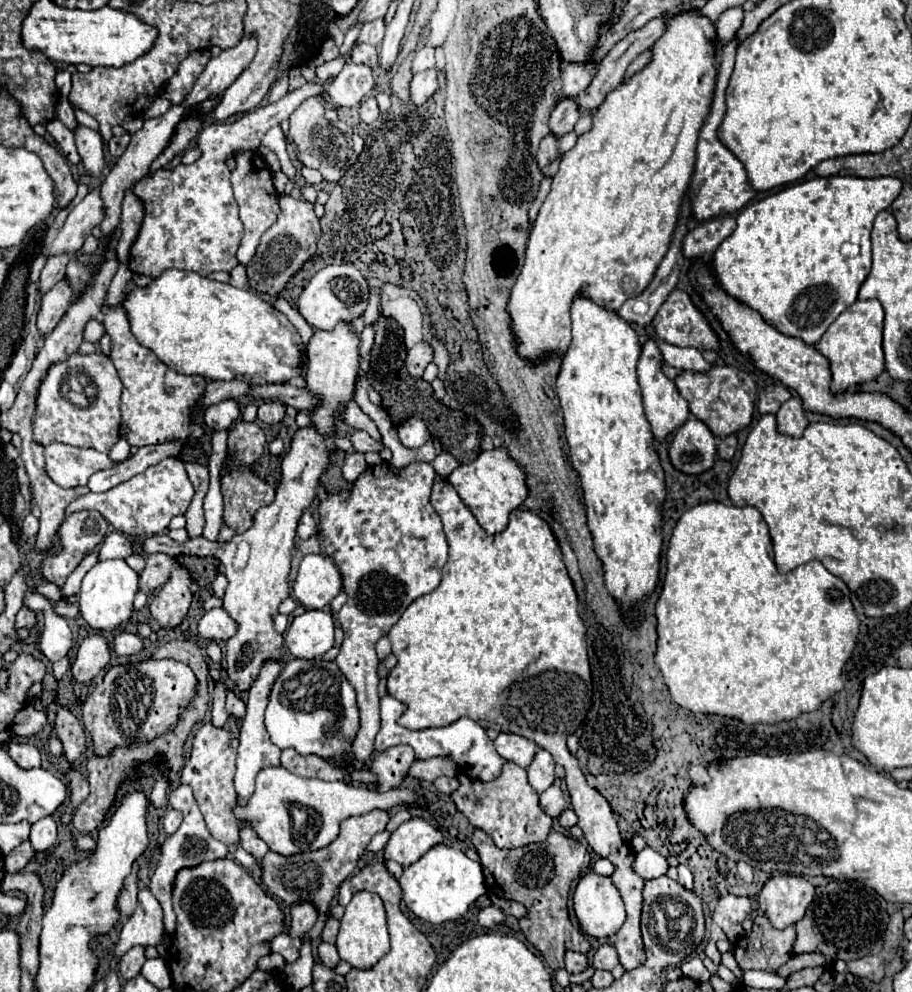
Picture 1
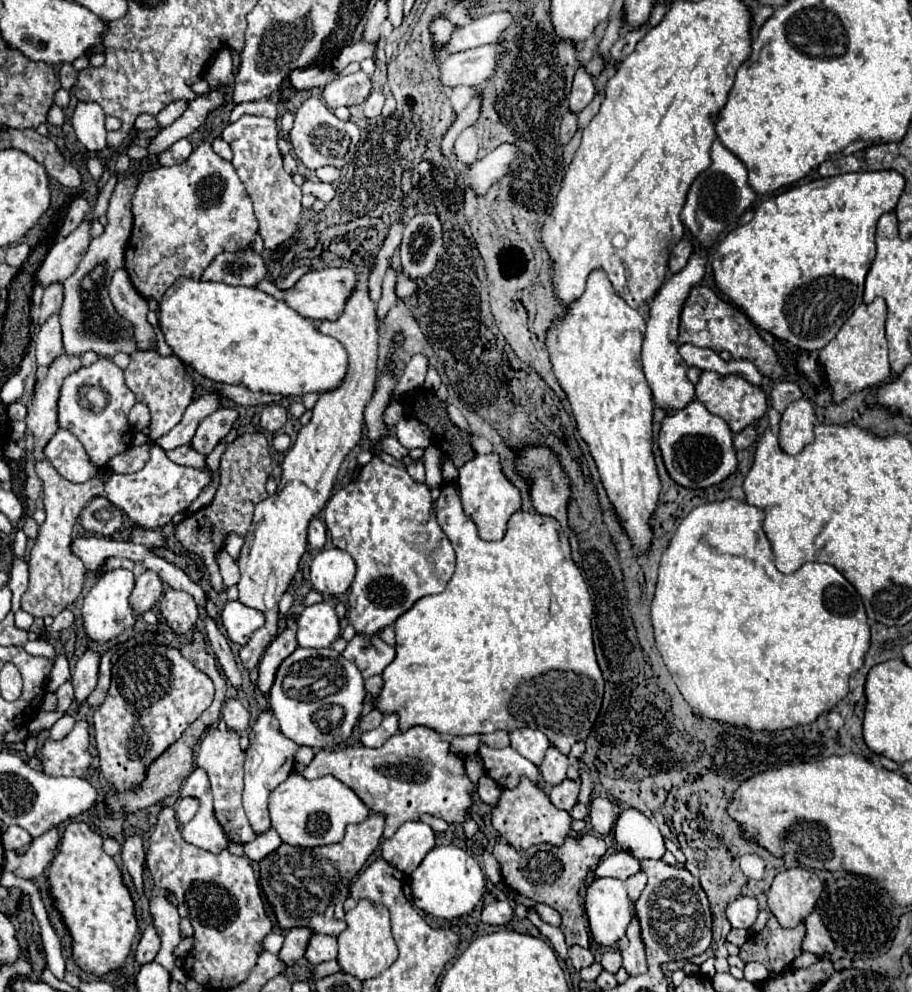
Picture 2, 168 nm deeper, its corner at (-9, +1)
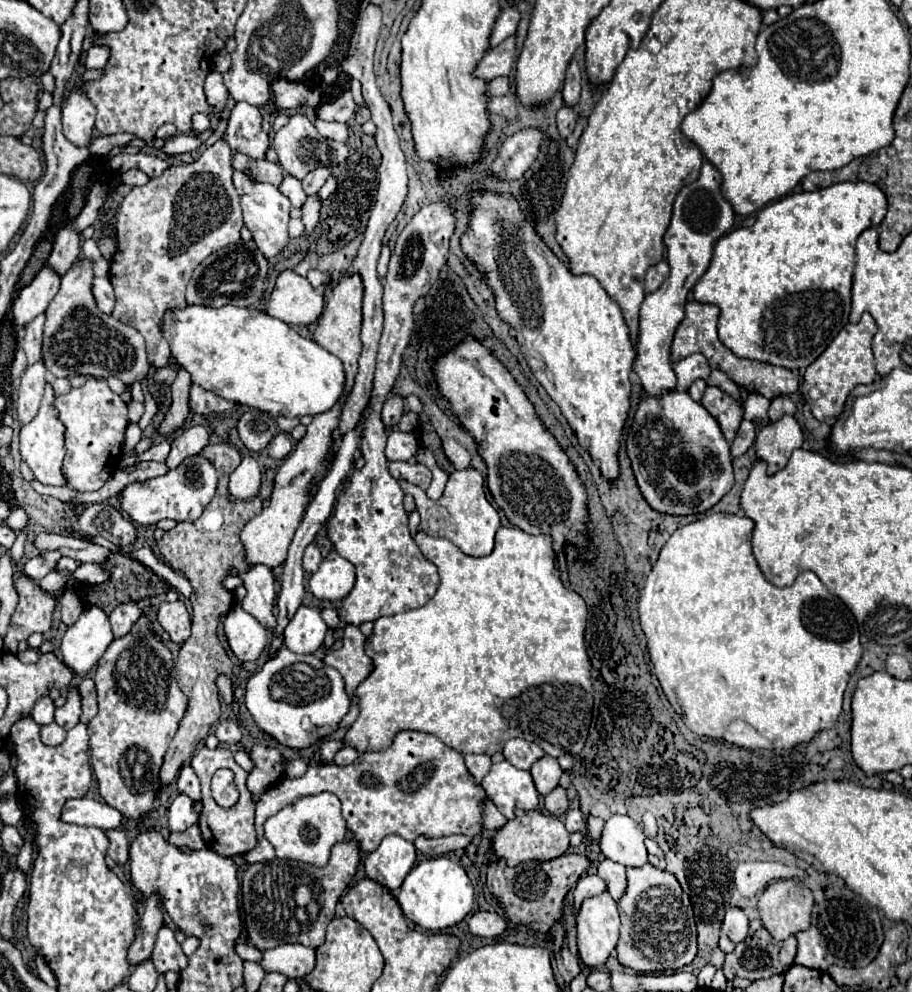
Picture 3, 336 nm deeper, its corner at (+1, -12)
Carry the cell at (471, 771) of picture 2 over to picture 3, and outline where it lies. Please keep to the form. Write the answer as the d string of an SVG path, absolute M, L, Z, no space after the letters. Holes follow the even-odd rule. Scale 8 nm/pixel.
M465 755L465 765L471 777L479 783L491 767L491 757L489 755Z

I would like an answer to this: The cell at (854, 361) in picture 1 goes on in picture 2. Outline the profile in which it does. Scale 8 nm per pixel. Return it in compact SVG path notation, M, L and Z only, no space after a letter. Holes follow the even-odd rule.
M875 298L871 304L861 304L841 326L837 336L819 352L819 362L823 366L835 404L841 404L845 398L849 398L855 392L861 392L863 388L871 388L879 382L889 380L891 368L887 360L885 320L887 306L883 298Z

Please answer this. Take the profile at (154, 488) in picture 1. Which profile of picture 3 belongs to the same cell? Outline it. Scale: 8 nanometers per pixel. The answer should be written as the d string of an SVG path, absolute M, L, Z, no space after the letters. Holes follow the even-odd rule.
M195 455L193 459L185 459L185 463L181 463L169 475L127 485L119 493L119 509L123 513L127 513L129 519L135 525L141 525L141 527L157 525L163 519L193 521L193 519L201 517L203 509L213 499L215 487L217 487L217 473L215 473L215 469L211 467L209 461L201 459L201 455Z

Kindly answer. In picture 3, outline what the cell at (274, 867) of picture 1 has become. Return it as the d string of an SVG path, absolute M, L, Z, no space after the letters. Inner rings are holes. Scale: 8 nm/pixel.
M345 839L333 845L331 859L325 867L313 867L289 859L273 859L249 865L241 879L249 943L261 951L287 943L303 943L313 949L321 947L325 943L327 925L335 917L335 905L351 883L359 861L359 843L355 839Z

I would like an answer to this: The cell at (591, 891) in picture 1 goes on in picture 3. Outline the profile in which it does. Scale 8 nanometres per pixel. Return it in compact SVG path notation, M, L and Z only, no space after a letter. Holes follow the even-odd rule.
M603 891L601 895L585 899L581 903L581 909L577 911L577 945L583 963L587 967L603 965L611 955L611 951L615 949L617 939L619 939L619 913L613 897L607 891Z

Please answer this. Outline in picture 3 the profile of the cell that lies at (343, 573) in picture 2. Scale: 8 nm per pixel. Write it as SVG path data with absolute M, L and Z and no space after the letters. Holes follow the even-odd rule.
M331 551L317 573L309 577L309 591L321 601L341 601L355 585L355 567Z

